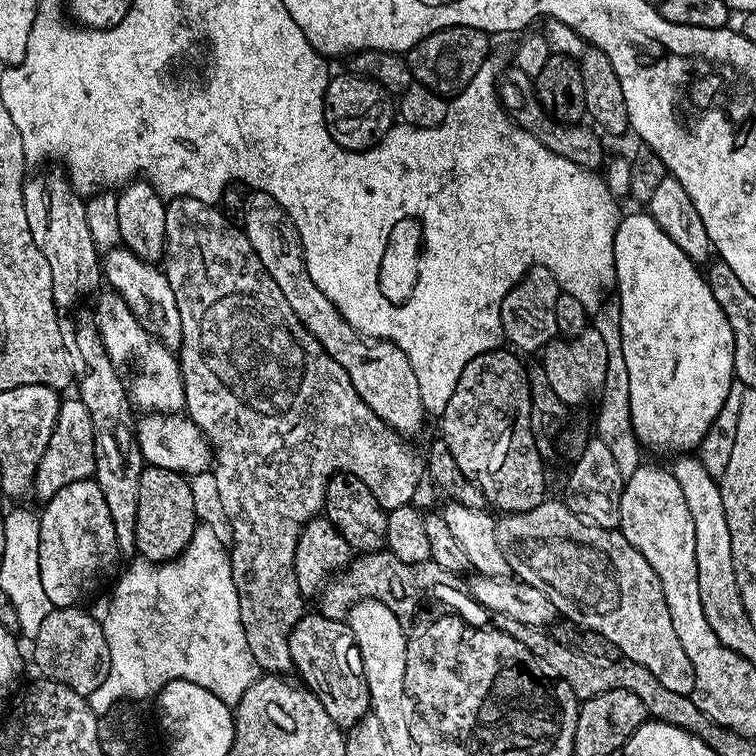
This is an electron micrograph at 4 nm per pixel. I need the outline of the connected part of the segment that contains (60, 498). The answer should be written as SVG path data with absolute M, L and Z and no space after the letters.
M75 480L54 498L50 498L43 505L44 512L39 513L40 518L40 545L38 546L38 566L42 574L42 590L46 590L46 598L50 598L53 608L71 608L79 605L112 571L115 573L116 560L120 556L119 546L116 544L114 523L110 520L109 507L102 496L95 480Z

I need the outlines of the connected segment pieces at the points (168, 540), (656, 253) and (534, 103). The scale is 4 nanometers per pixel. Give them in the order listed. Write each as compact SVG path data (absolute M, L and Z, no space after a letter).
M145 467L138 485L138 512L137 512L137 538L136 551L145 560L163 562L172 560L182 554L182 550L190 542L198 523L196 517L196 496L188 485L187 475L166 470L165 468Z
M647 211L632 212L621 219L614 234L614 266L616 267L616 287L614 292L621 298L622 306L622 351L626 358L626 371L630 374L630 418L633 419L634 434L645 449L653 448L656 452L672 452L671 454L688 454L699 449L706 430L710 430L710 422L718 418L718 410L722 410L722 402L726 402L726 394L730 394L730 386L734 382L734 334L732 322L726 318L718 298L712 293L712 285L708 283L705 273L675 244L674 238L654 222Z
M515 66L509 67L509 72L507 69L501 75L498 81L498 91L500 102L504 105L508 115L527 132L537 136L547 148L554 150L554 154L562 154L562 158L579 164L581 168L599 169L606 160L604 144L599 140L601 137L591 127L584 128L583 123L561 124L553 116L547 115L540 105L540 99L536 96L533 84L533 77L522 74L522 70L518 70Z

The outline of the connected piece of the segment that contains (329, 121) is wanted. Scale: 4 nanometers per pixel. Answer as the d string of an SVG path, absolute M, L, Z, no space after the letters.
M333 75L329 79L324 95L324 121L338 146L362 152L379 144L381 138L394 127L394 100L381 84L364 76L347 75Z

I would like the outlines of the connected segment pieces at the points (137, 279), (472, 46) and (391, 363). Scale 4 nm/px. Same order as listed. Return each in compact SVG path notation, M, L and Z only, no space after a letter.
M117 246L103 253L102 276L106 284L108 282L107 287L119 293L136 315L146 321L155 339L170 349L179 349L182 342L182 318L178 318L178 301L174 299L174 290L170 290L170 282L163 267L138 258L138 254L129 248Z
M466 26L443 28L422 38L422 42L415 44L406 54L413 81L445 98L455 96L457 92L470 86L482 62L489 59L488 40L490 40L489 33Z
M339 314L332 316L303 317L308 332L329 352L335 360L350 374L350 382L358 390L362 402L378 414L380 420L387 422L401 437L409 438L424 424L426 413L422 394L418 390L418 378L414 374L414 366L410 358L396 344L387 342L369 342L356 332Z

